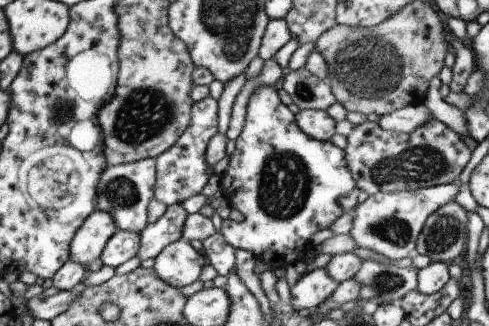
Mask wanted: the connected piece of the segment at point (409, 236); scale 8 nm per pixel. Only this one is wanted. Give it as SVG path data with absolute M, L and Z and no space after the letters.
M447 183L415 190L375 193L358 204L348 232L357 247L369 248L390 259L400 259L414 254L416 238L425 219L444 204L453 202L459 183Z

